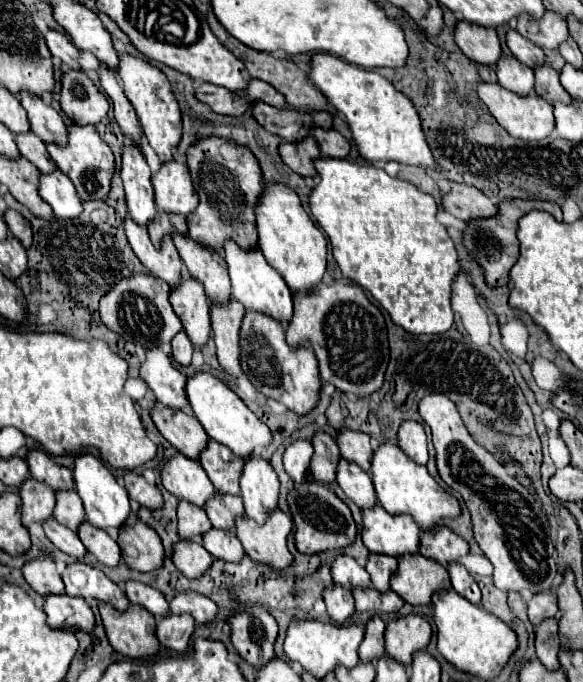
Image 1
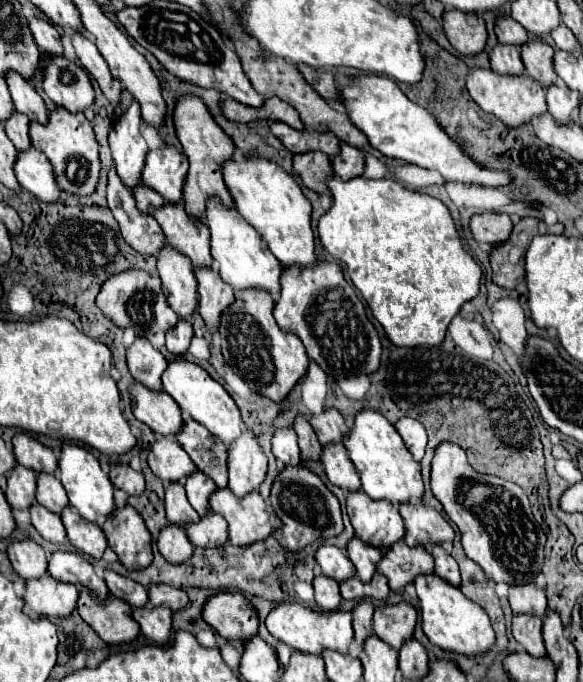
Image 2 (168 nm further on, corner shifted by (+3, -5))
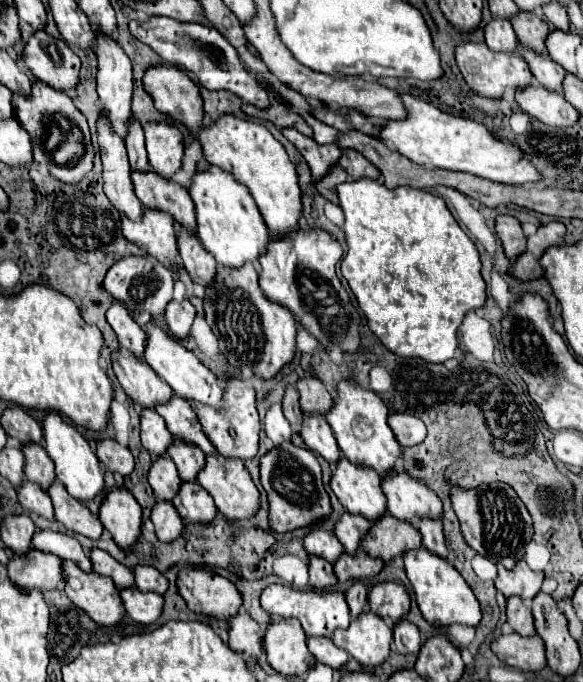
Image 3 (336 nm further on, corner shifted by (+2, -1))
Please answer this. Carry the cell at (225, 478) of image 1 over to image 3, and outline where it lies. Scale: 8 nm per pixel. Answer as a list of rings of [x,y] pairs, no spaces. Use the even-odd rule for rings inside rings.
[[[174,396],[166,406],[158,406],[156,412],[166,420],[166,426],[176,440],[198,446],[206,456],[216,454],[216,448],[204,434],[198,414],[190,402],[182,402],[182,398]]]

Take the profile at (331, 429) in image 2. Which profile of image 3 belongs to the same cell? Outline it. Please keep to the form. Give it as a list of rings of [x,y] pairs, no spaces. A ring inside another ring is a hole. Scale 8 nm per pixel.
[[[306,374],[304,378],[300,378],[298,382],[298,392],[300,392],[300,406],[304,414],[326,414],[330,410],[330,406],[334,404],[330,392],[324,388],[324,384]]]

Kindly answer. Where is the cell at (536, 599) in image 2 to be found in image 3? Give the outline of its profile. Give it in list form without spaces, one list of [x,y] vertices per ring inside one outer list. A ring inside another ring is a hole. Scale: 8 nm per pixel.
[[[518,562],[514,570],[506,570],[504,566],[498,566],[498,578],[496,578],[496,588],[506,596],[520,596],[528,606],[532,604],[534,596],[542,588],[544,574],[534,572],[528,568],[526,562]]]

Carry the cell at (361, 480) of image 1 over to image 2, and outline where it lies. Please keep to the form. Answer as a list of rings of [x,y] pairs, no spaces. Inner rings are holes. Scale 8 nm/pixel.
[[[323,444],[321,450],[321,464],[325,468],[325,474],[331,484],[353,492],[361,488],[361,482],[357,478],[357,470],[353,470],[353,462],[349,462],[345,446],[339,444]]]

